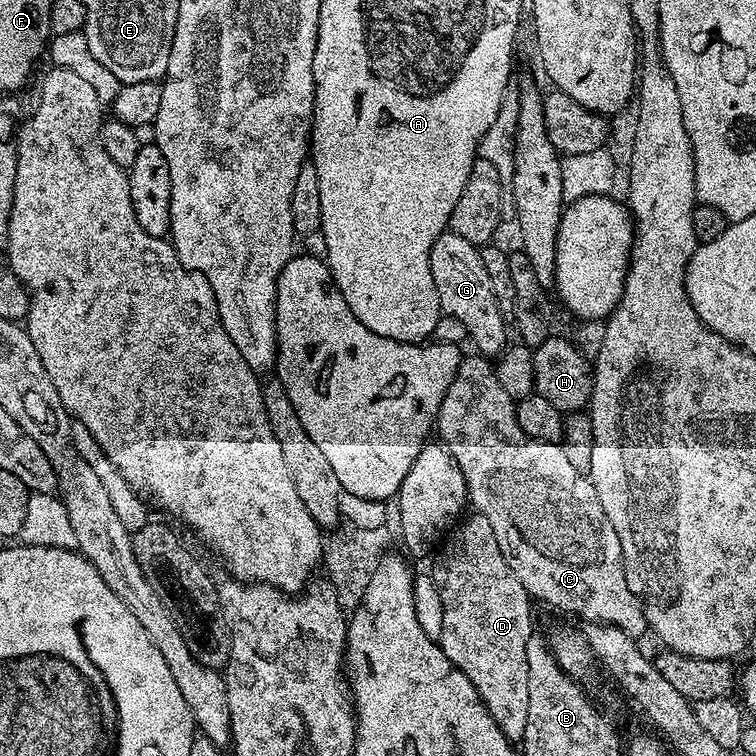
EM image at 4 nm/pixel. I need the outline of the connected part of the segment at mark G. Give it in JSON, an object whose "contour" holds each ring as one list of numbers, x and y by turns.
{"contour":[[446,230,430,250,430,274,434,274,434,290,440,295,441,313,458,318,458,322,466,326,468,340,476,343,475,351,479,355,499,357,510,343,510,324,498,306,498,298,494,298,486,266,482,266,480,248]]}

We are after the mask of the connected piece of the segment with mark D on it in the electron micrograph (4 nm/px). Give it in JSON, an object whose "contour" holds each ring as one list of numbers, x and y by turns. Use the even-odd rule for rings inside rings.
{"contour":[[478,511,465,515,453,527,435,556,430,575,442,598,440,649,474,682,474,690,478,690,486,710,490,710,490,718,498,722,498,730,510,741,523,741,526,718,530,714,526,646,534,639,534,604,526,586,510,570,508,559,498,546,498,534,490,526,490,518]]}

